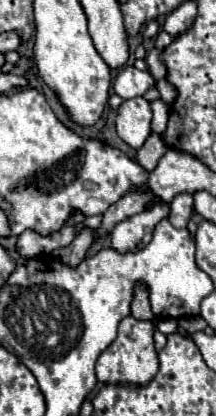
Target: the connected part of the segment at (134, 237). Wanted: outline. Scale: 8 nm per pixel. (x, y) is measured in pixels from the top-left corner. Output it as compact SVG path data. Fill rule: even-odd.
M153 205L143 213L121 221L111 233L111 247L115 251L141 251L153 235L155 225L169 215L169 205Z

